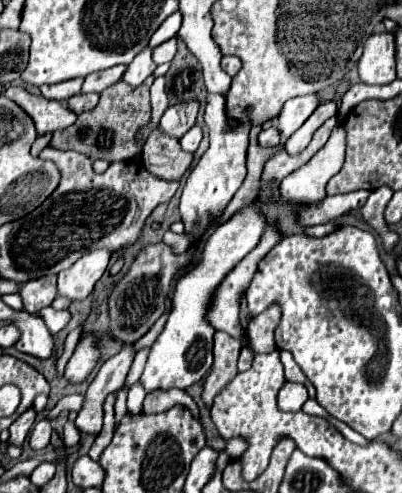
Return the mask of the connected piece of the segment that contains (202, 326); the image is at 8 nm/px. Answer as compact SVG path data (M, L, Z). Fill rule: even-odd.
M255 205L243 207L239 213L235 213L229 221L219 225L205 241L203 251L199 255L199 261L193 269L185 271L175 285L173 291L173 309L169 315L169 321L155 341L153 349L149 351L149 359L145 363L143 375L139 383L143 385L145 393L151 391L167 391L167 389L189 389L191 385L205 379L213 365L213 337L215 329L205 321L205 311L211 299L211 293L217 289L217 285L223 281L223 277L249 253L257 247L261 235L263 235L265 219L255 209Z

